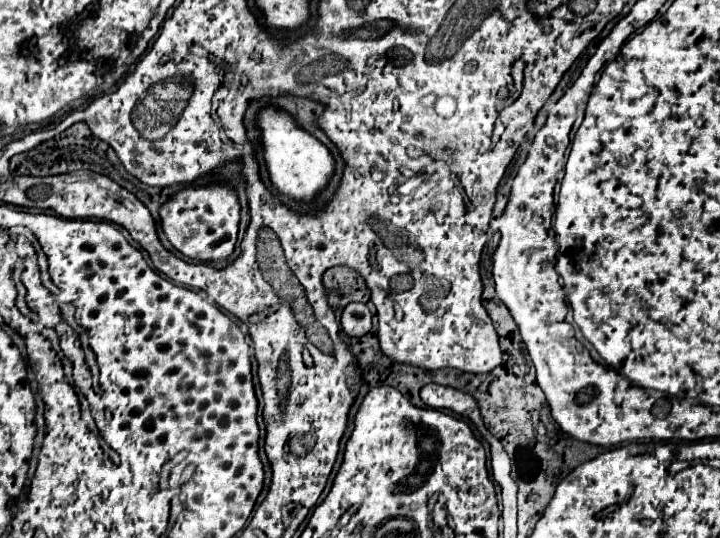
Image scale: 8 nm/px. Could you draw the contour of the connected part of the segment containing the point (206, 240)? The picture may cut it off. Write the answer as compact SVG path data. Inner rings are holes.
M211 184L203 188L185 188L161 206L161 224L169 242L185 256L201 262L227 260L237 242L239 202L229 184Z

